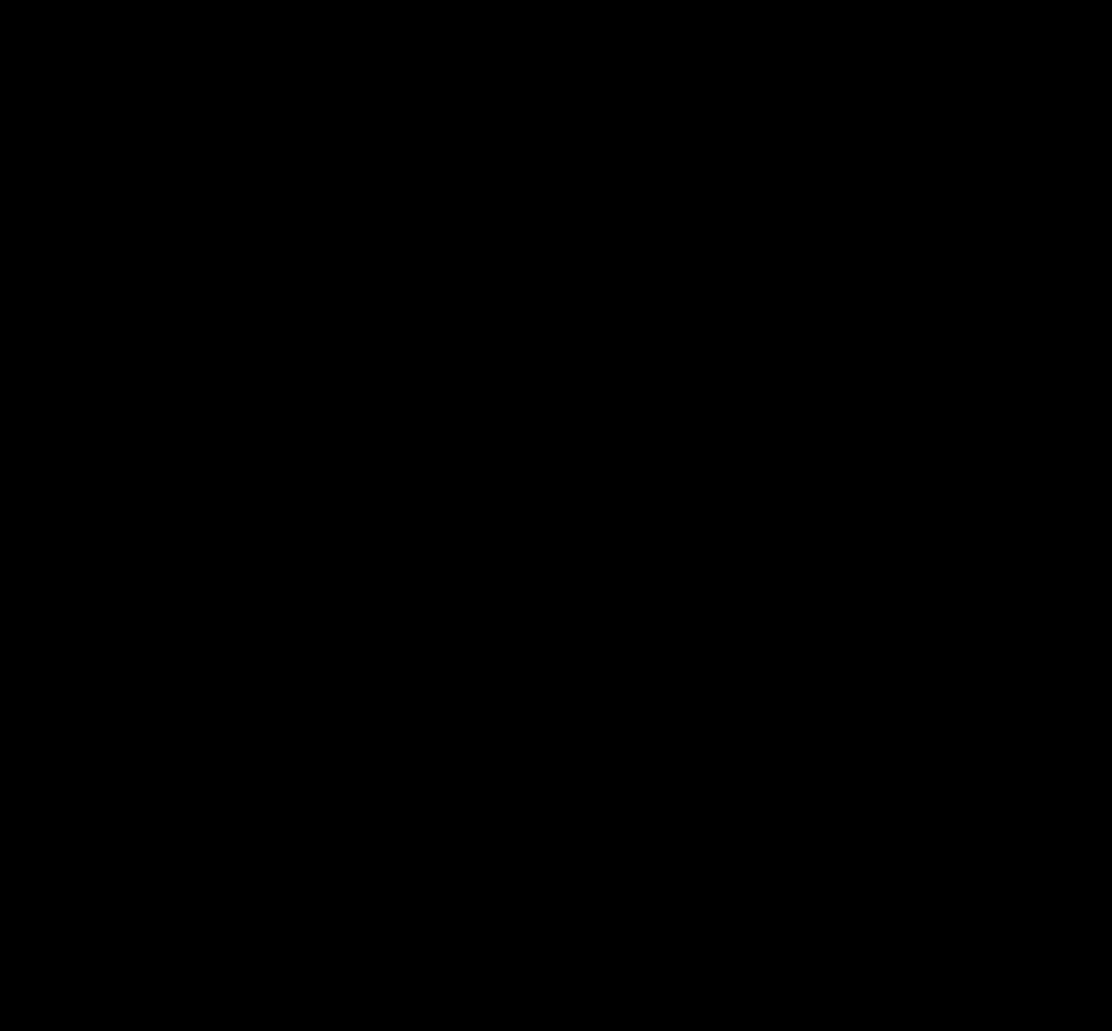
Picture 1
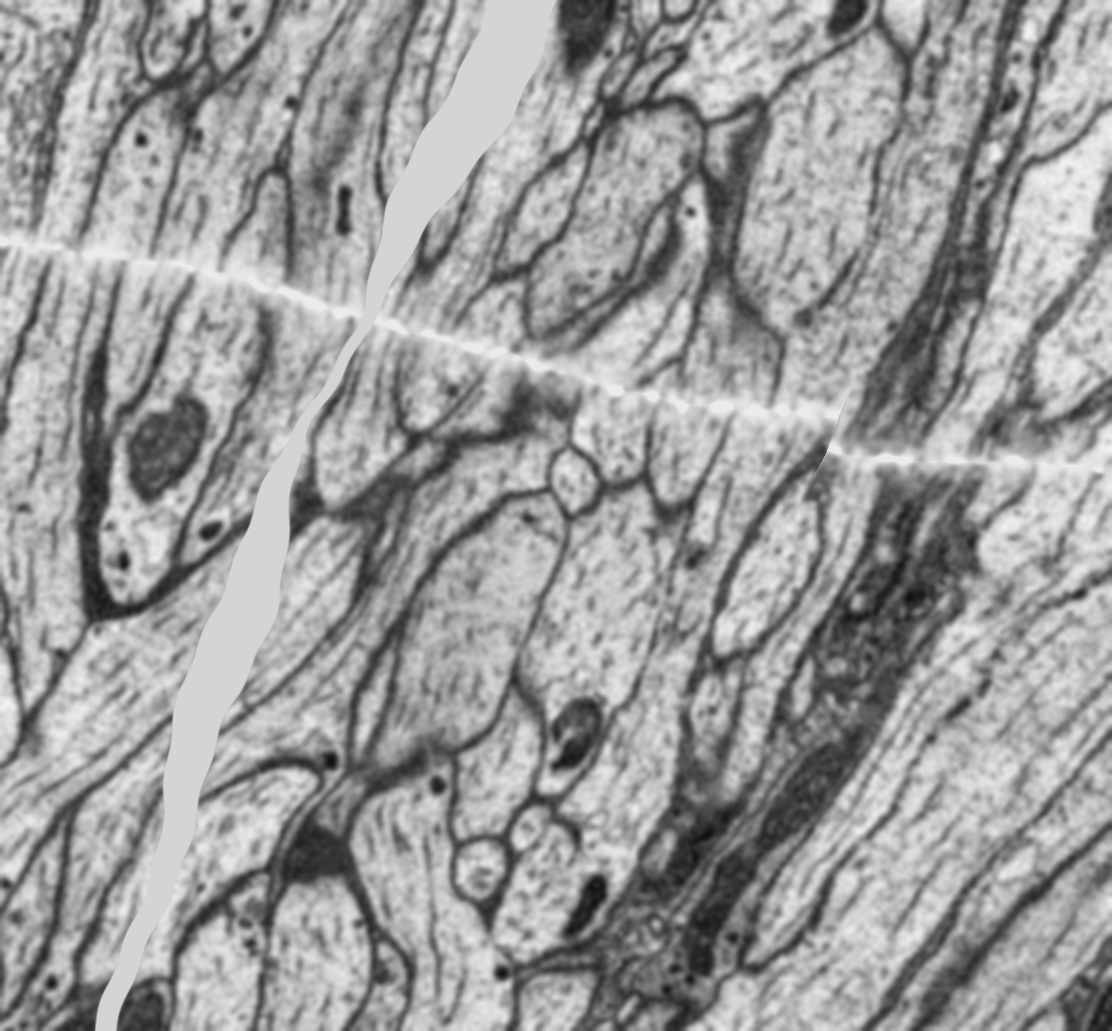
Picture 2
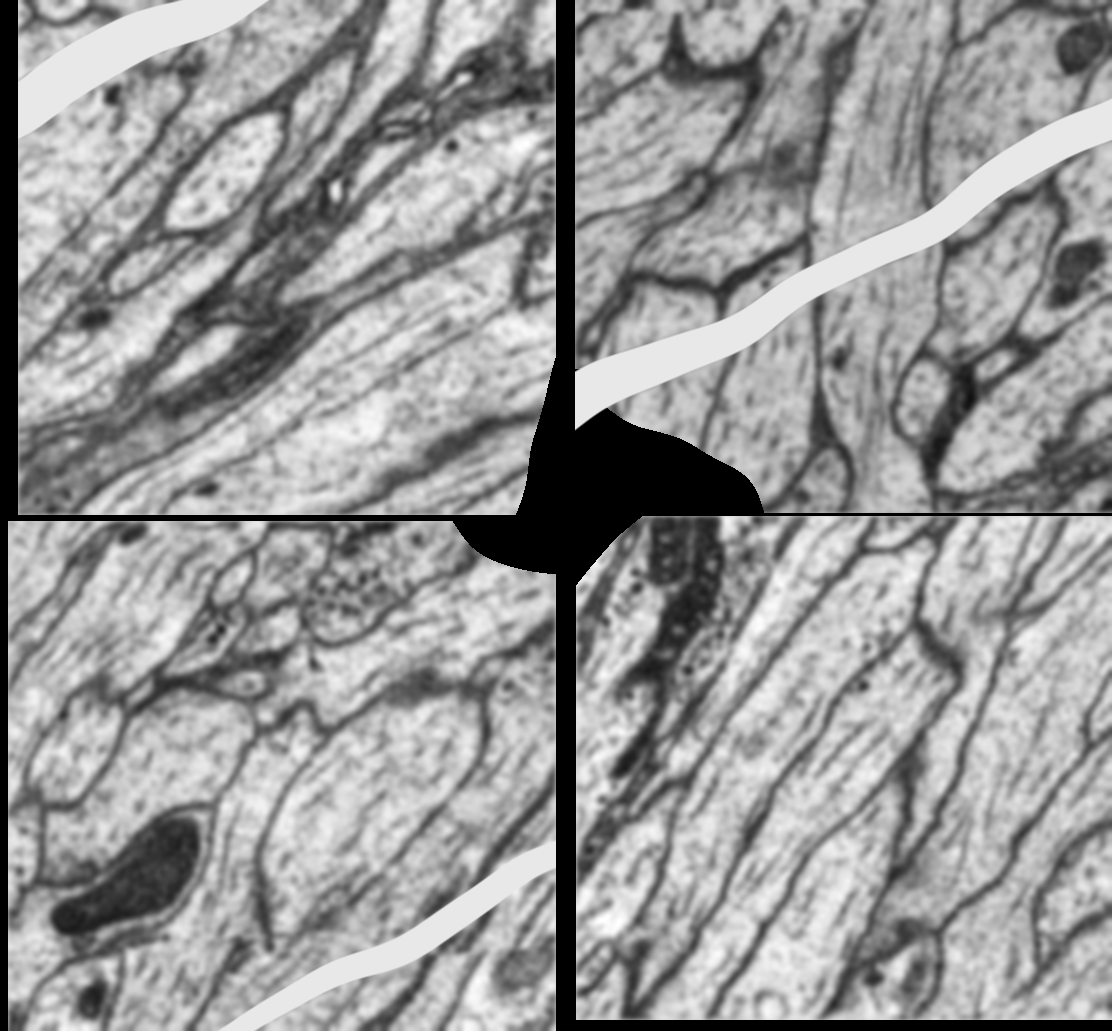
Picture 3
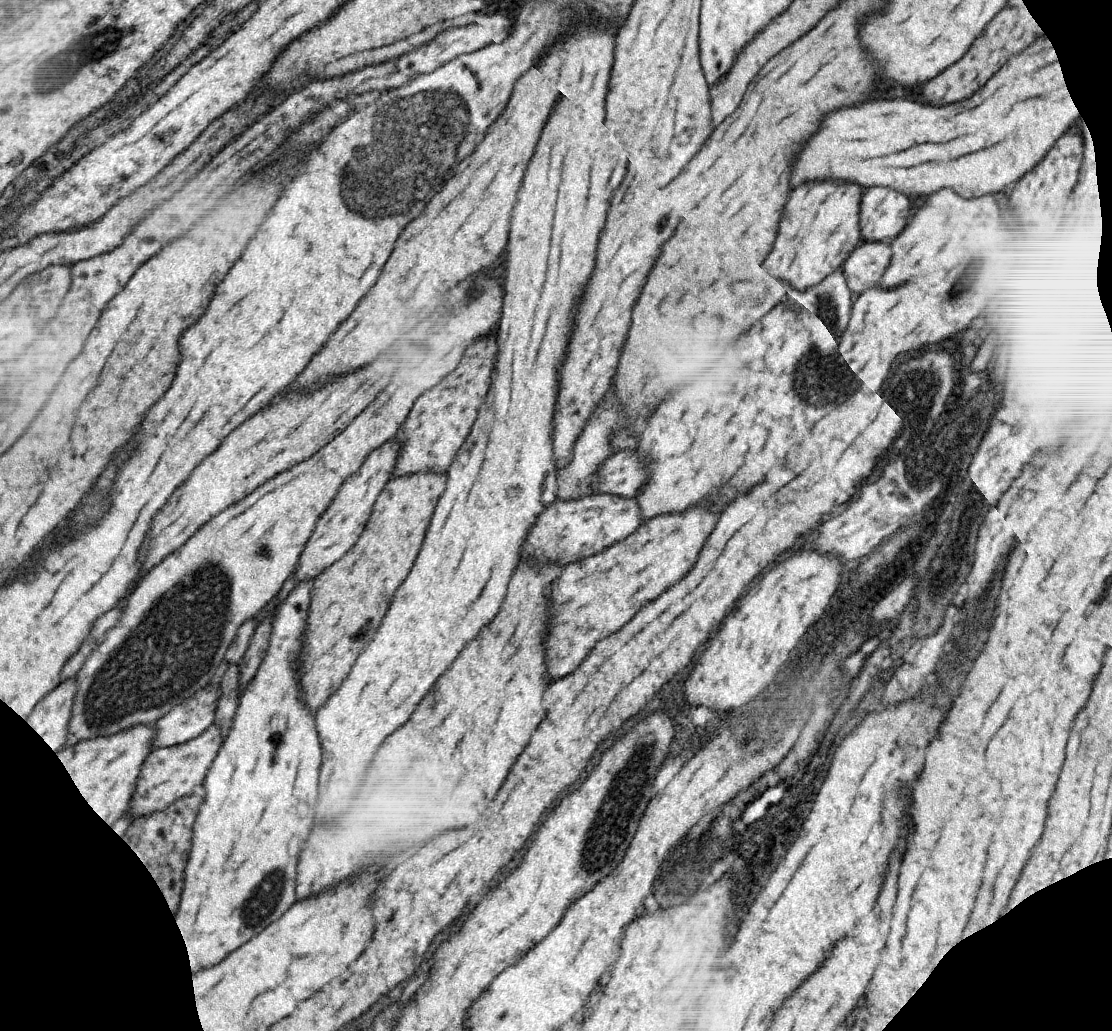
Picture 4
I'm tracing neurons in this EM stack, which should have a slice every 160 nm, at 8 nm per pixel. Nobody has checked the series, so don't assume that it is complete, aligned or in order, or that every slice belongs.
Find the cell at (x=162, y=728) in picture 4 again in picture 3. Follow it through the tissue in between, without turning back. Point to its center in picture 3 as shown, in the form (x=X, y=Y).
(x=230, y=585)

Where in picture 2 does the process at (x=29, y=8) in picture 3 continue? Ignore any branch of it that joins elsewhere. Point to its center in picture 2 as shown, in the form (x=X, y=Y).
(x=575, y=480)

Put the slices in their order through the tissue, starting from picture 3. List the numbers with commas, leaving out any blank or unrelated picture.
3, 2, 4

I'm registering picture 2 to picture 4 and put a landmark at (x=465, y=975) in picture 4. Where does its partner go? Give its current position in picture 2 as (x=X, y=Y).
(x=988, y=208)

